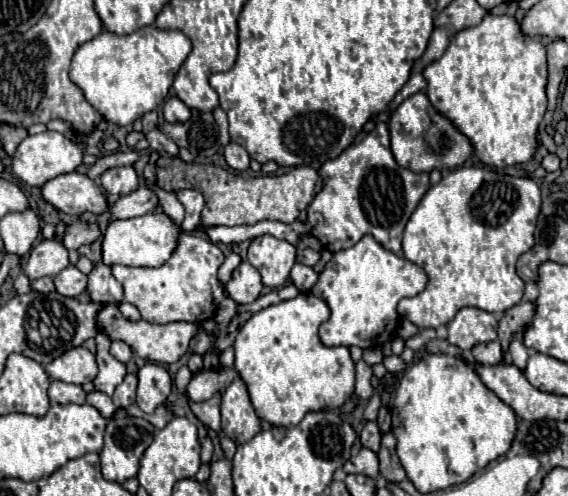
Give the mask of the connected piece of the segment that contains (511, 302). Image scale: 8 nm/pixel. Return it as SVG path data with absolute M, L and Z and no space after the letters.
M486 166L456 168L448 172L436 186L428 188L410 216L402 238L404 256L426 270L428 286L418 296L404 298L398 304L400 316L420 328L438 328L448 324L464 306L474 306L492 314L502 314L504 310L516 306L524 296L524 282L516 274L516 260L534 244L540 204L540 188L532 178L514 178Z

